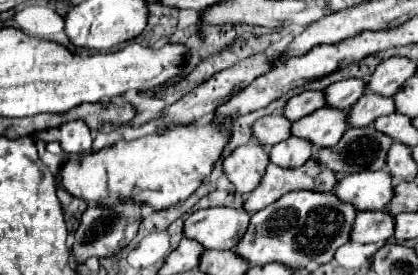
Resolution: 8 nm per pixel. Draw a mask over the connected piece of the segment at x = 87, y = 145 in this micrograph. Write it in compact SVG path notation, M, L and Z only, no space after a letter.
M73 120L65 122L63 126L39 132L37 138L51 142L57 140L61 142L61 148L65 154L79 154L79 152L89 152L93 144L93 136L89 132L89 126L83 120Z

